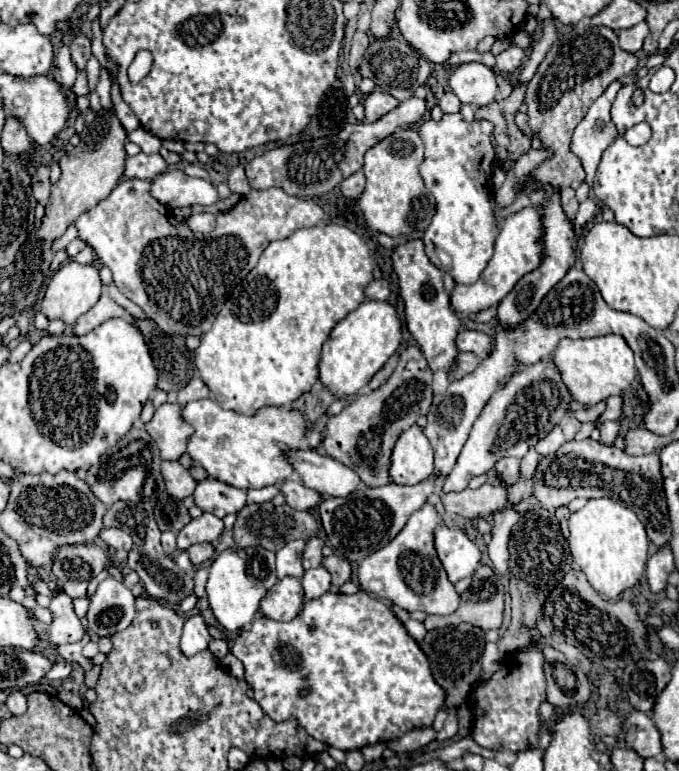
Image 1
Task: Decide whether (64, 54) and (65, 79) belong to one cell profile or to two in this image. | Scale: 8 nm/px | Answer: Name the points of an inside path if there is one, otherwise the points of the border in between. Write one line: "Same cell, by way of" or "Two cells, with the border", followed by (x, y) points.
Same cell, by way of (67, 67)

